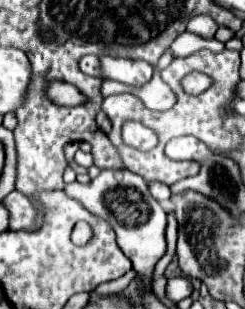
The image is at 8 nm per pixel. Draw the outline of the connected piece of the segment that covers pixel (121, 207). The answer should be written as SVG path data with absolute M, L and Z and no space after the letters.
M124 167L122 169L104 169L88 185L82 185L78 181L66 185L64 193L68 197L76 199L78 203L82 203L96 217L108 221L116 231L118 247L132 261L132 267L136 269L138 277L142 277L142 279L152 277L154 265L166 253L166 237L164 237L166 211L150 195L148 183L140 175L136 175Z

